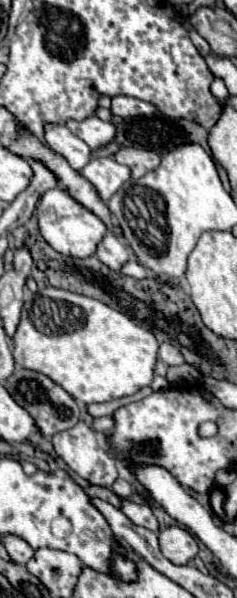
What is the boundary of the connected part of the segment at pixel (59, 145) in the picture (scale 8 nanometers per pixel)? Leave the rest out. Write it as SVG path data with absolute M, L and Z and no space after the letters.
M48 125L44 139L46 145L58 155L66 157L70 167L76 171L80 171L92 159L92 149L64 125Z

